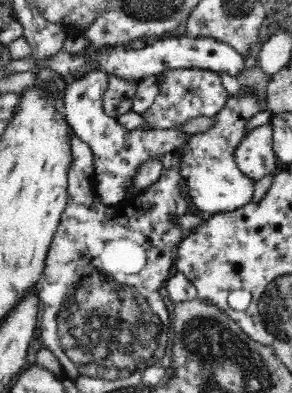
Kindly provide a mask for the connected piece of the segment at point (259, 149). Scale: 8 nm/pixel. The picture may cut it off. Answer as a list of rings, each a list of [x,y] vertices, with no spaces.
[[[271,120],[265,125],[249,130],[235,151],[237,168],[253,182],[263,179],[276,169],[270,123]]]

